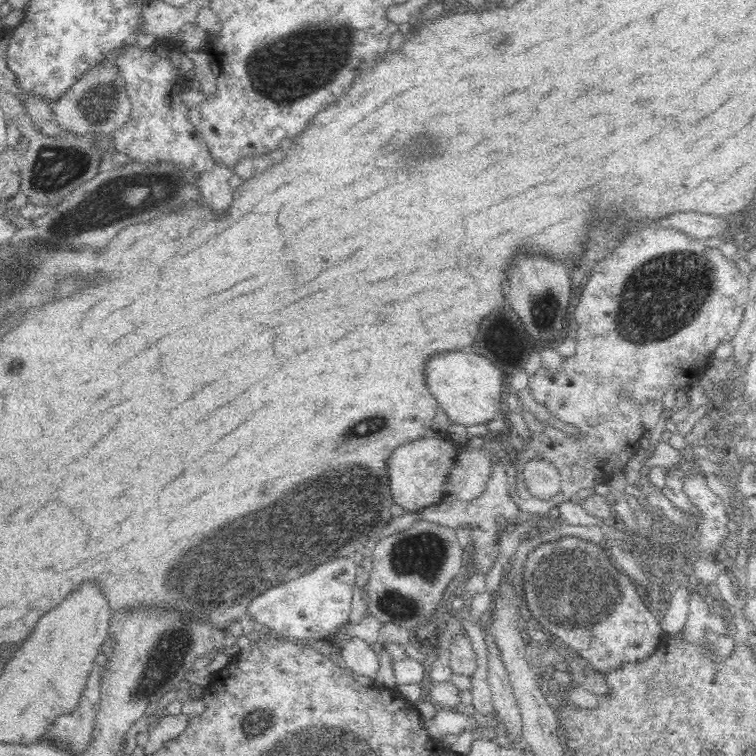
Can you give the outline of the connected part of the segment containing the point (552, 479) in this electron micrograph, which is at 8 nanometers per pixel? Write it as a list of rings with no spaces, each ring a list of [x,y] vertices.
[[[532,458],[526,462],[523,473],[527,487],[536,498],[550,500],[560,492],[560,475],[551,462]]]

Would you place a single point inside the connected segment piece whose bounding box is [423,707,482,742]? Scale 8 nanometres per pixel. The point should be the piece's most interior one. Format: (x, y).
(446, 721)

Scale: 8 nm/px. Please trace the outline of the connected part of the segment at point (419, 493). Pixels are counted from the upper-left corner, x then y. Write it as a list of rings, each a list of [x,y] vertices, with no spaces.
[[[436,432],[434,436],[422,437],[402,444],[390,456],[388,475],[390,475],[390,492],[395,504],[407,511],[419,512],[428,505],[436,504],[445,496],[444,486],[448,474],[456,466],[456,458],[460,451],[460,442],[448,433]]]

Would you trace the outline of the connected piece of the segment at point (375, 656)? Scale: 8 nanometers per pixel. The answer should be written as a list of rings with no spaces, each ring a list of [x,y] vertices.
[[[354,637],[344,643],[339,661],[362,678],[375,679],[380,666],[380,658],[381,654],[376,653],[371,645],[360,637]]]

